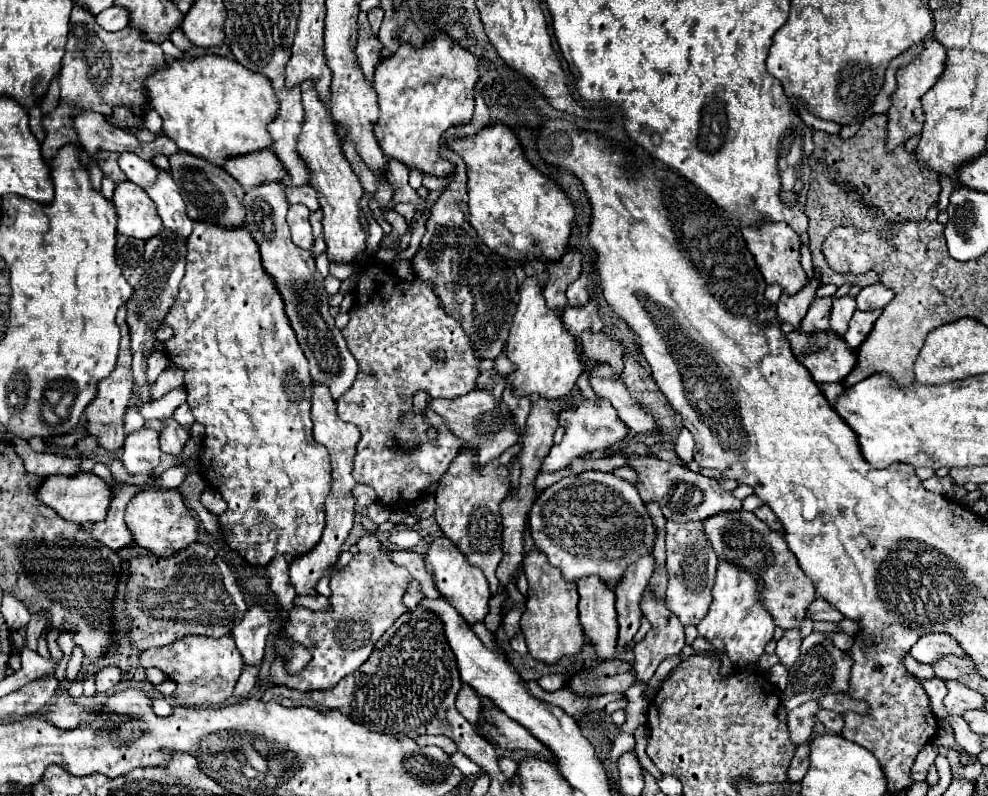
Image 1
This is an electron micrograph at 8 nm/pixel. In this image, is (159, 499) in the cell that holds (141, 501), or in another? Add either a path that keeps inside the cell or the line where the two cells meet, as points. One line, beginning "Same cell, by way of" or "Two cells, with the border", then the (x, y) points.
Same cell, by way of (150, 504)

